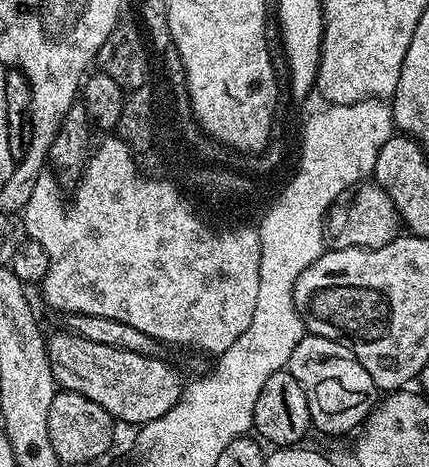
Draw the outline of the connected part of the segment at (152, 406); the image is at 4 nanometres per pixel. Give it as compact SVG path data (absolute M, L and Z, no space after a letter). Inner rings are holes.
M49 334L47 338L50 366L56 385L62 390L95 400L118 423L134 422L140 428L151 420L159 420L181 399L183 381L161 359L151 354L136 354L107 344L95 344L80 334Z

